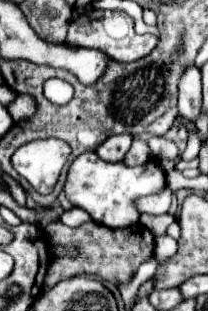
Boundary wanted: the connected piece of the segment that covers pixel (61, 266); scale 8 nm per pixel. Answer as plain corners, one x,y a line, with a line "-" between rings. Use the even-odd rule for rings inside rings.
54,221
44,231
46,231
50,243
70,245
78,251
76,257
58,257
50,263
48,273
46,273
46,281
44,281
44,289
52,289
58,281
68,279
68,277
76,277
76,275
84,275
84,273
96,275
112,285
124,283
124,281
130,281
136,275
140,263
146,261
154,253
154,235
144,225
110,229
110,227
98,225
94,221
88,221
88,223
72,229
60,221

